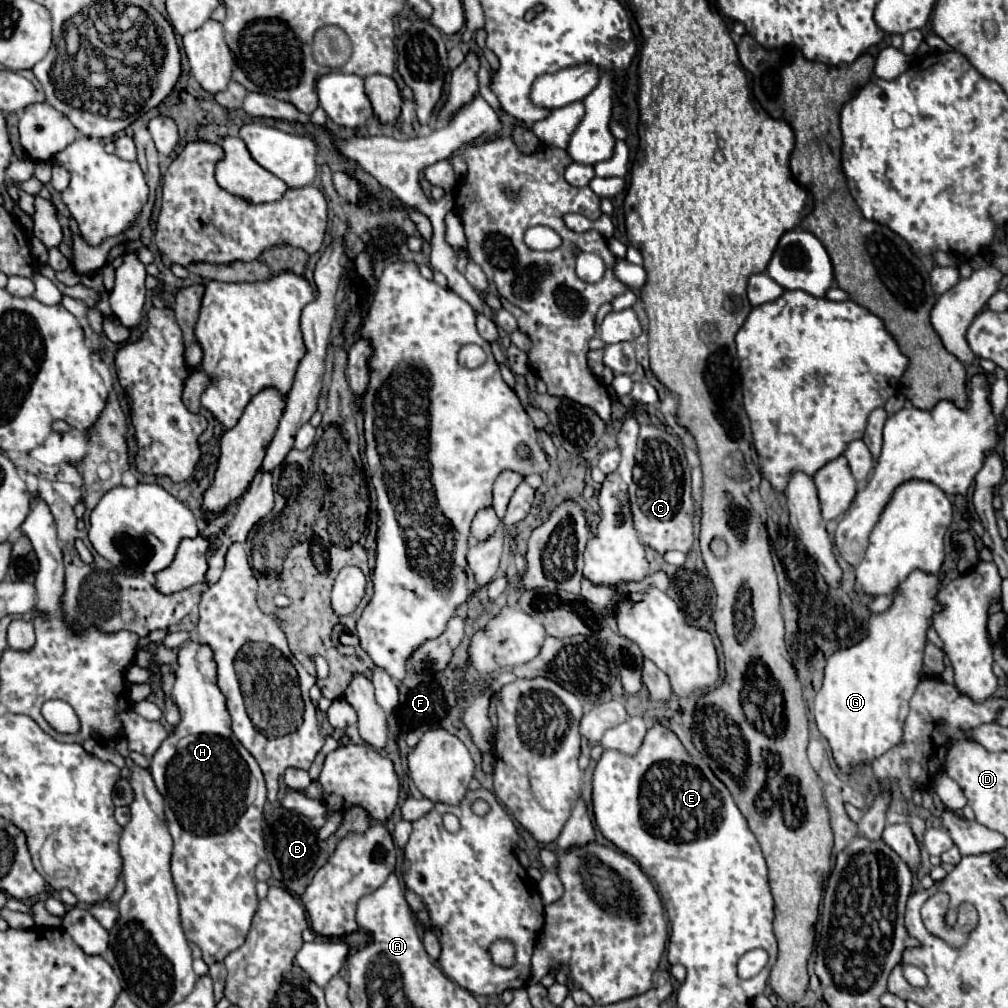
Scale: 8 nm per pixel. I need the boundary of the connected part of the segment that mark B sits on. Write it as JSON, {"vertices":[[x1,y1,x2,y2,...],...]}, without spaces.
{"vertices":[[279,807,271,813,271,817,265,821,265,831,263,831,263,839,265,839,265,851,267,851,267,863,271,865,273,877,277,881,283,883,283,887,295,895,301,897,303,891,307,889,307,885,311,883,313,875,317,873,319,867,325,865,325,861,329,859,329,855,335,851,335,843,345,837,349,831,365,831,369,827,369,815,363,807,349,807,343,811,343,823,339,825,339,829,329,837,329,839,319,839,317,837,317,829,309,823,309,819,305,819,305,815,297,813,297,811,289,811,285,807]]}

